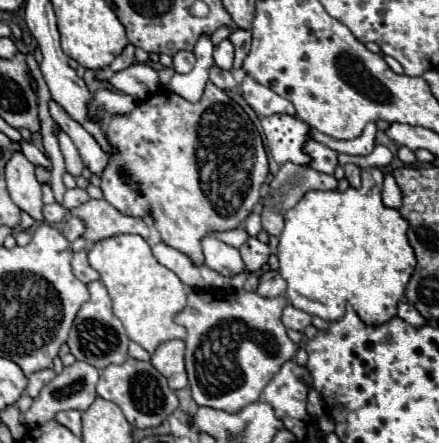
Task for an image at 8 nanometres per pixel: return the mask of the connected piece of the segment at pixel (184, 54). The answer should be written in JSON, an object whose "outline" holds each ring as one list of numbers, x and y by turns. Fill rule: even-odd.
{"outline":[[178,51,172,59,174,59,174,71,176,71,176,73,186,73,186,71,190,71,190,69,194,67,194,61,196,61,190,51]]}

